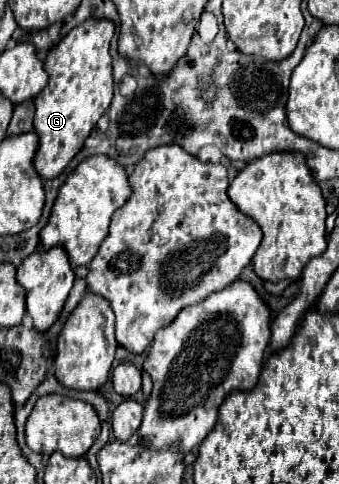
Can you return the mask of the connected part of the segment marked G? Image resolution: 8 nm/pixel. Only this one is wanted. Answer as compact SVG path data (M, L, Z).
M91 19L67 33L45 59L49 83L35 97L33 129L39 137L35 169L45 179L55 179L81 151L91 129L107 111L113 99L113 73L109 45L115 35L115 23L107 19Z

